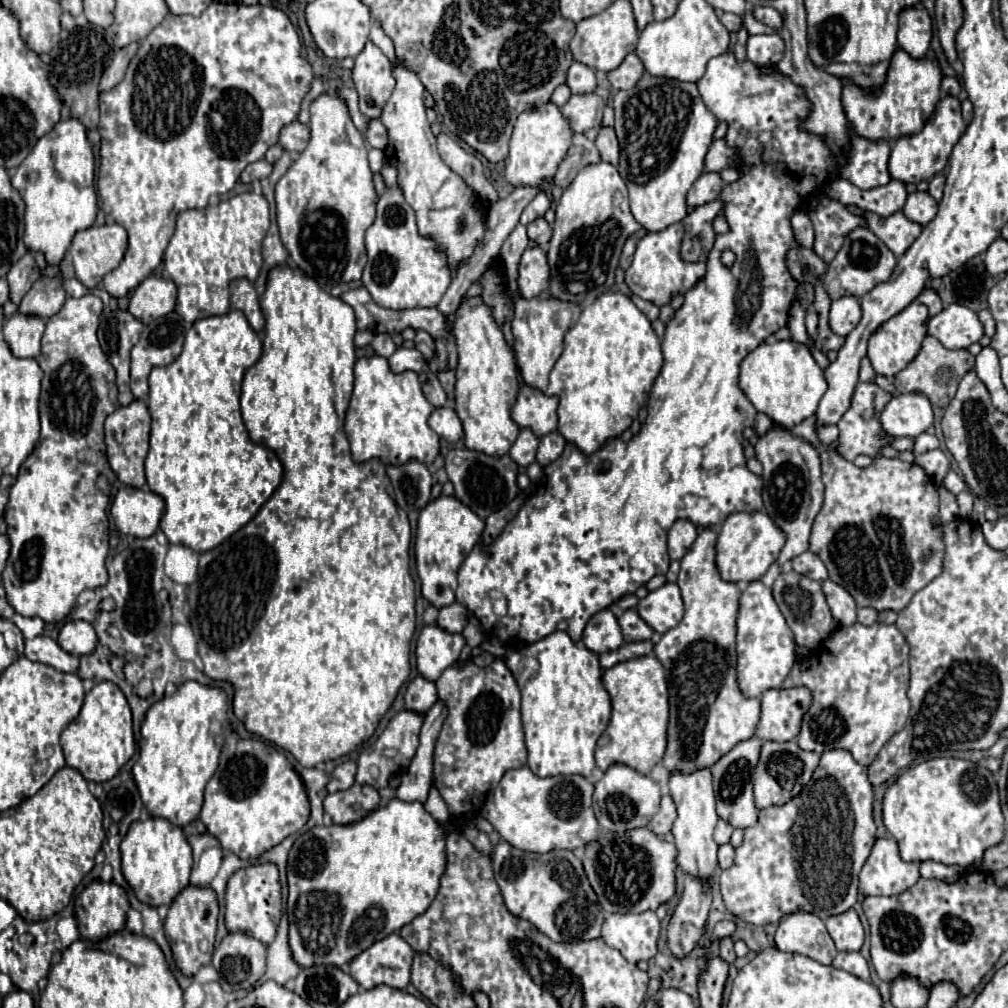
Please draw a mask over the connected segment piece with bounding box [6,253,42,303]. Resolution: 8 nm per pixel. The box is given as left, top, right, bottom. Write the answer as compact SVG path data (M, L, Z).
M26 253L20 261L16 261L12 265L12 269L8 271L6 279L10 283L10 299L14 303L20 303L20 299L24 297L24 293L32 287L32 283L40 277L40 269L34 261L34 255L32 253Z

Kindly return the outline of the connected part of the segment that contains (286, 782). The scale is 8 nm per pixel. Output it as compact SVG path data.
M240 739L232 747L224 745L220 765L206 785L200 811L202 823L208 833L220 841L224 851L254 861L288 835L300 831L308 815L310 805L306 789L284 753L258 739Z

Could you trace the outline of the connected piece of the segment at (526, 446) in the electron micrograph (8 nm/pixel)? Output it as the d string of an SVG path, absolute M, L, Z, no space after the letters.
M522 429L520 435L518 435L518 439L514 441L514 445L510 447L508 455L514 459L516 465L528 467L530 463L534 463L536 447L538 447L538 437L534 433L530 433L528 429Z

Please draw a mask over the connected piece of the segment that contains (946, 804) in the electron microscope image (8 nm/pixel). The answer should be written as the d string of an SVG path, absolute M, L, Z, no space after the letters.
M940 757L906 769L884 793L884 825L900 847L900 857L910 863L938 861L970 867L980 863L988 847L1004 839L1004 815L998 787L988 767Z

